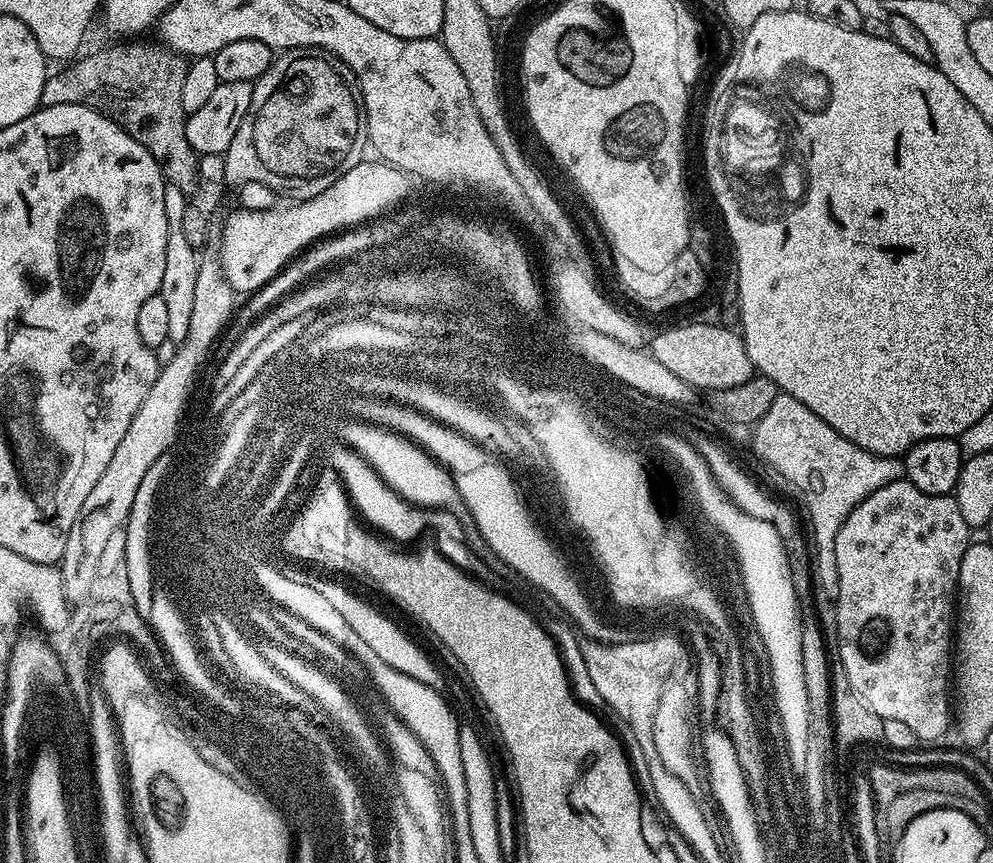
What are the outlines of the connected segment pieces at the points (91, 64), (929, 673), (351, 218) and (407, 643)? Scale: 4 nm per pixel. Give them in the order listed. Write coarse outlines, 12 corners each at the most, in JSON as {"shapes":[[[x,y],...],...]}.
{"shapes":[[[156,42],[81,55],[41,105],[81,104],[146,146],[184,193],[189,61]],[[874,490],[834,542],[852,690],[950,732],[970,530],[955,495]],[[376,158],[289,208],[240,208],[220,269],[247,294],[321,238],[399,209],[413,177]],[[312,584],[374,654],[437,687],[443,671],[388,616],[339,586]]]}

